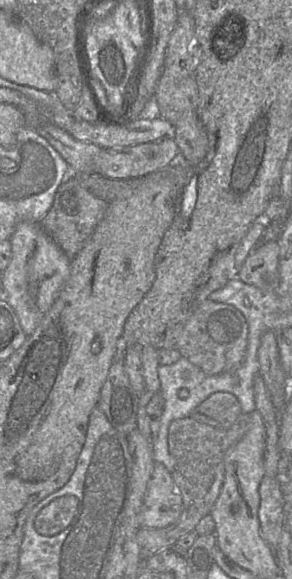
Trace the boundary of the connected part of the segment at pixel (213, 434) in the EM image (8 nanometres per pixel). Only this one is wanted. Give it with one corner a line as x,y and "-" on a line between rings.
242,414
228,429
216,429
197,422
191,416
171,422
168,430
168,447
174,458
172,477
183,500
180,517
165,528
141,528
137,543
143,559
176,545
185,534
195,530
199,521
211,511
219,497
225,478
224,459
227,452
247,433
252,424
252,416

